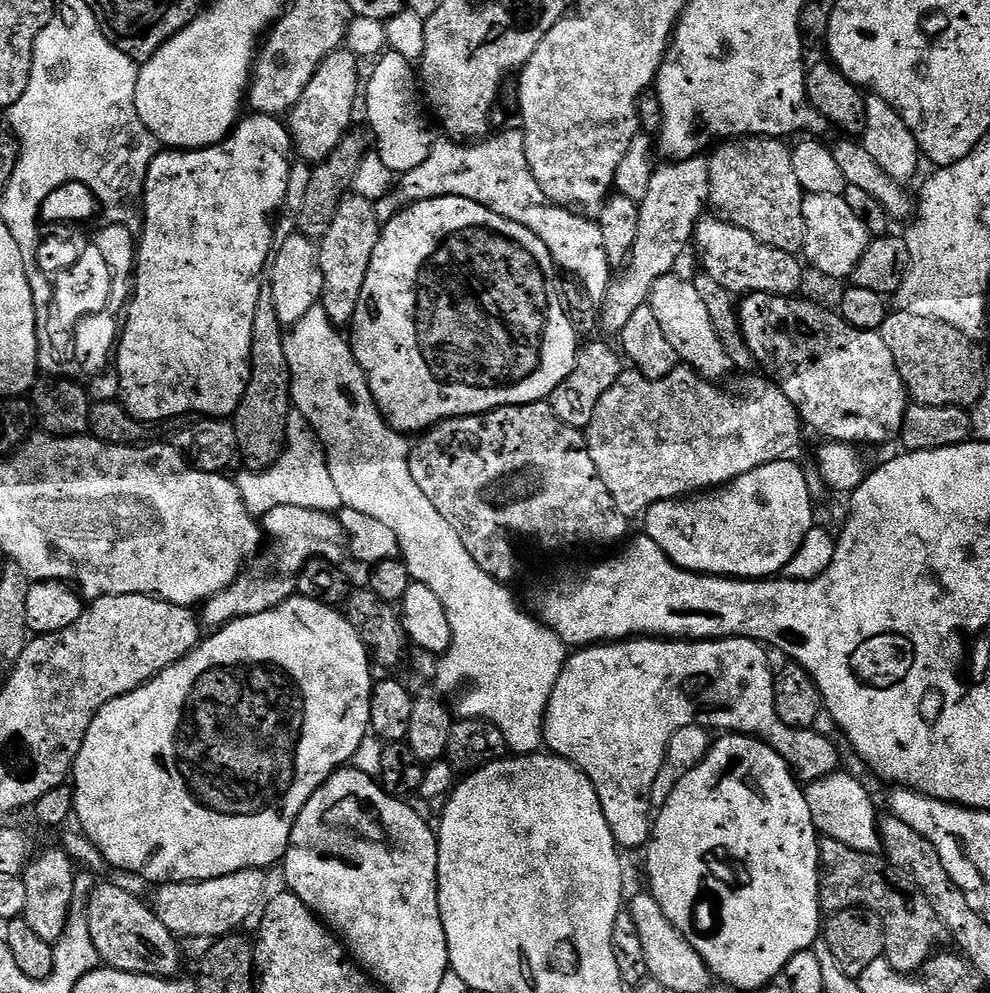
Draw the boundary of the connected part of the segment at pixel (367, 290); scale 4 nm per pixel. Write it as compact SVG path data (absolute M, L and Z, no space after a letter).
M457 196L423 200L387 221L381 227L378 246L374 246L374 258L370 258L370 270L366 270L366 282L362 282L362 298L358 298L358 310L350 325L352 353L366 374L374 402L385 420L401 434L423 434L444 420L479 416L511 404L547 401L555 388L574 370L578 353L576 328L566 313L558 312L560 292L556 289L556 275L558 269L550 250L546 250L546 242L542 242L538 234L473 200Z

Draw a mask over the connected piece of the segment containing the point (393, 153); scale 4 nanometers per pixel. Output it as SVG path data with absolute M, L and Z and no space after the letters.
M393 50L385 51L375 64L372 77L369 80L367 77L366 80L368 120L372 123L373 134L376 135L374 152L381 156L392 172L403 174L422 166L434 143L434 135L428 129L424 112L420 109L422 92L418 87L418 72L413 61Z

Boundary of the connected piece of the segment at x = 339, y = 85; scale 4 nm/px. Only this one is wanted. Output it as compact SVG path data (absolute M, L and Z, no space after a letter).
M337 50L330 53L322 62L322 66L318 66L310 86L306 86L306 94L302 94L302 98L287 117L286 123L292 133L295 155L309 160L309 165L315 166L321 160L328 159L345 143L344 135L352 124L356 99L359 96L361 99L362 96L360 64L361 61L352 51Z

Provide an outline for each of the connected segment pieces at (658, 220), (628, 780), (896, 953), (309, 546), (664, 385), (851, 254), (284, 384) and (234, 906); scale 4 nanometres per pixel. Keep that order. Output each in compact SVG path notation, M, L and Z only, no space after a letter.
M692 157L664 164L664 166L659 165L655 169L648 192L644 199L639 201L638 233L633 250L631 250L630 259L627 261L626 267L613 277L611 285L607 288L607 292L600 302L602 326L606 331L612 333L612 336L619 335L620 331L625 328L626 323L630 322L634 312L649 301L654 282L662 276L673 273L675 269L673 267L677 264L678 259L681 258L687 246L689 249L690 243L695 237L696 224L703 217L708 204L710 178L709 159L707 157Z
M729 636L726 640L678 640L675 638L629 638L619 642L605 642L595 646L584 646L579 650L573 651L568 659L564 661L564 669L550 694L548 703L548 715L544 717L544 742L549 753L568 760L571 764L576 765L580 771L590 778L598 798L602 802L602 810L606 822L610 826L610 834L614 834L617 845L621 849L640 848L651 841L652 825L654 823L653 806L652 806L652 787L654 778L658 778L658 770L662 770L662 762L666 758L666 750L670 746L670 738L678 734L686 726L694 722L692 716L692 704L700 708L704 704L703 723L709 729L724 728L728 724L727 731L732 734L754 734L756 739L765 740L766 743L778 753L782 759L787 762L788 767L792 770L792 775L805 785L813 784L816 780L824 780L831 776L833 772L841 767L840 752L824 736L819 736L816 730L805 730L803 728L791 728L778 718L778 710L774 706L774 668L768 665L769 653L757 641L747 640L744 636Z
M824 838L820 840L820 867L821 909L825 913L831 908L839 908L844 912L847 910L844 904L851 904L853 908L865 908L878 914L878 918L882 918L888 943L884 948L884 956L894 970L903 974L919 973L941 947L940 939L945 939L946 933L938 914L934 914L934 906L930 906L926 897L919 890L909 887L903 879L895 880L891 876L893 873L887 859L871 852L859 852L842 842Z
M283 502L277 505L277 508L269 507L262 516L262 532L267 537L263 551L228 588L203 602L202 620L207 627L209 624L209 629L219 630L238 618L262 616L272 608L281 607L296 592L296 578L310 561L329 560L339 565L340 559L346 556L344 531L331 511L320 512L316 508L290 506Z
M678 366L670 375L664 376L660 380L651 380L649 376L643 376L641 372L635 370L624 370L617 381L610 386L610 390L602 395L597 409L594 410L593 420L586 427L586 439L590 450L590 458L594 458L594 466L602 478L602 482L606 482L606 490L610 490L610 494L621 514L629 518L635 518L636 515L636 517L639 517L647 512L650 506L654 506L663 500L674 500L687 497L689 494L700 494L705 490L715 490L732 483L742 474L746 474L758 466L766 466L775 460L785 459L799 446L800 428L802 429L800 414L796 411L796 406L790 402L790 398L786 398L784 391L773 384L771 379L760 374L749 375L741 382L740 393L737 396L731 396L730 393L723 392L720 387L719 383L703 380L698 373L687 366Z
M807 195L803 202L803 220L807 223L803 257L809 267L838 279L849 279L872 241L872 235L855 217L843 196Z
M271 294L261 295L258 310L254 314L252 373L248 379L246 394L234 413L238 434L238 456L252 468L271 469L288 443L288 414L293 411L294 405L292 371L284 349L285 339L286 328L280 323L274 310L274 298Z
M253 866L237 872L226 872L213 880L164 882L156 892L156 917L177 938L219 938L243 929L250 910L261 907L264 896L264 876Z

